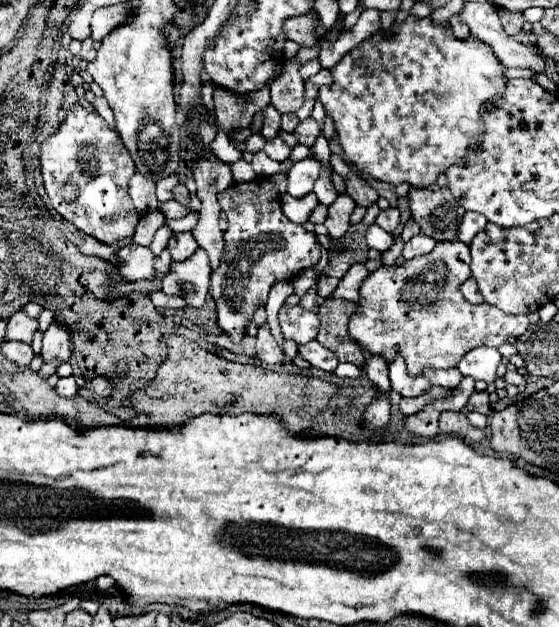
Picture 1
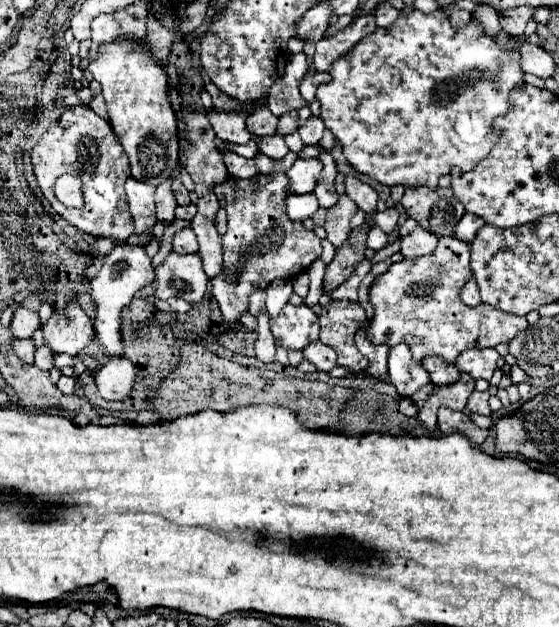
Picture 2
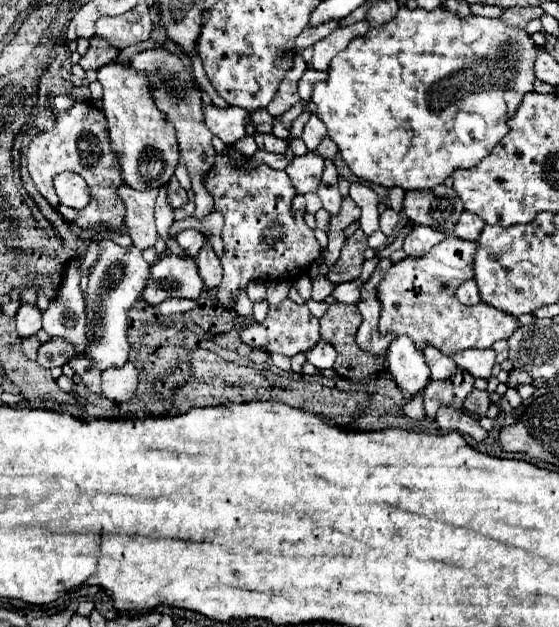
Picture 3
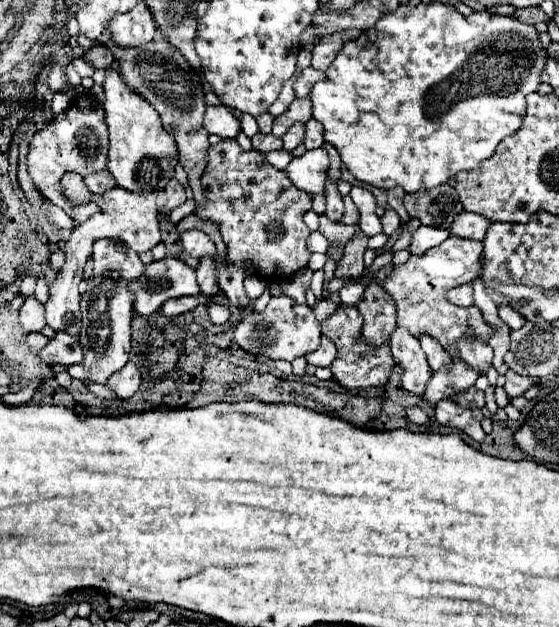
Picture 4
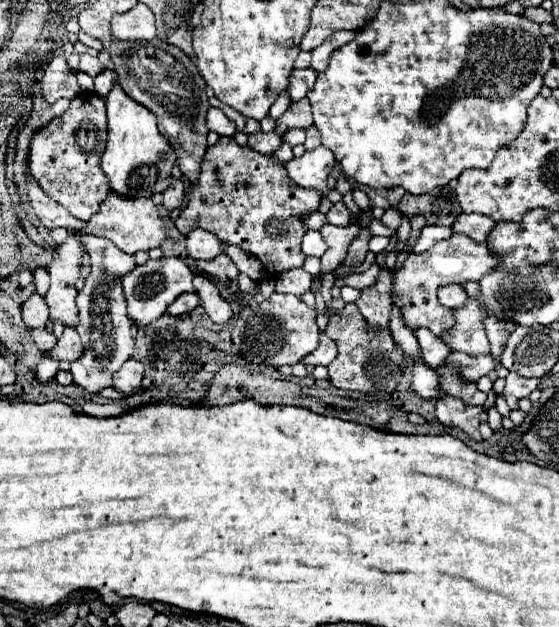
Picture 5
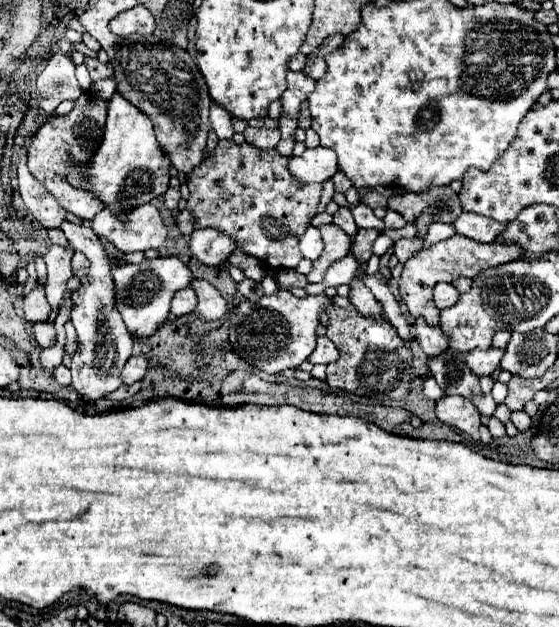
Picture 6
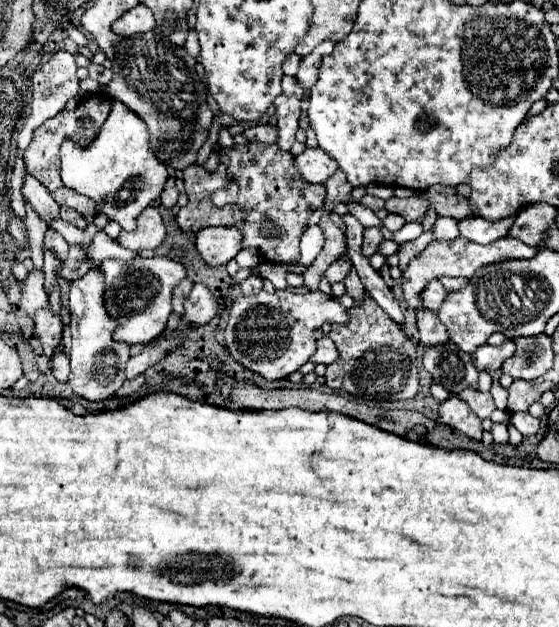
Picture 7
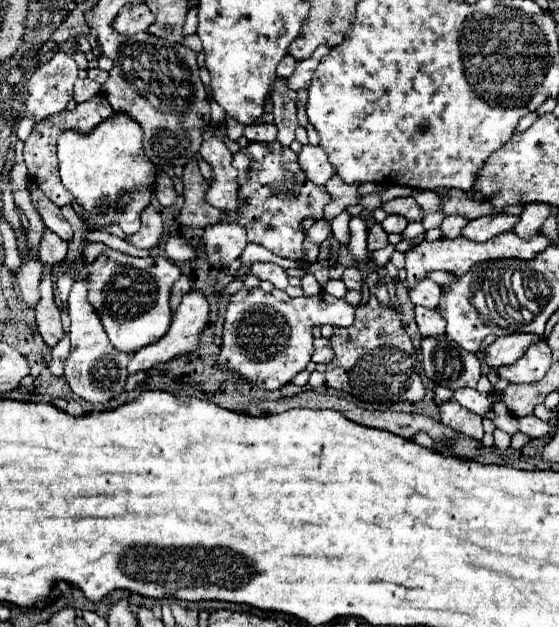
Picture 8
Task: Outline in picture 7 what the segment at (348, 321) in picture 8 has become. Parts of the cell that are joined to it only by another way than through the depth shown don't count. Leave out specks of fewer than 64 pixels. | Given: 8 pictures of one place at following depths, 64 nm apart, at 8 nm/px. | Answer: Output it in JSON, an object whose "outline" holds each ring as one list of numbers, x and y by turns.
{"outline":[[276,290,274,294,260,292,250,296,238,296,232,302,228,326,224,332,226,350,230,358,244,368,258,372,268,382,288,378,310,360,316,350,312,332,324,323,346,324,350,320,348,310,334,296,316,290,304,296,288,290]]}

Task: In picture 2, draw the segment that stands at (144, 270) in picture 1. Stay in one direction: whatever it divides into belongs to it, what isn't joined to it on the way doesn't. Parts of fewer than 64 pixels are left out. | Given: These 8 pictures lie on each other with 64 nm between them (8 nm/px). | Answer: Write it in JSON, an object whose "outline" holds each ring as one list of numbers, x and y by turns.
{"outline":[[116,244,102,260,102,268,98,274,90,280,90,296,94,304,94,322,92,328,98,336,100,350,110,358,122,358,124,356,124,344,122,344,122,310,132,302,136,292,150,284,154,280,154,268,150,258,144,252,144,246,120,246]]}

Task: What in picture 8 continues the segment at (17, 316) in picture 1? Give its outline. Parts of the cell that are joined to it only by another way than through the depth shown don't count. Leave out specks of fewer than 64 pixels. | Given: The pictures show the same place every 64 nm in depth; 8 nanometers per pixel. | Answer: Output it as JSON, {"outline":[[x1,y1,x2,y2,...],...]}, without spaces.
{"outline":[[26,244,26,262,22,262,22,266,16,272,16,282,20,286,20,294,24,304,28,306,36,306,38,298,40,298,40,276,42,276,42,262,36,260,36,256,32,254,30,244]]}

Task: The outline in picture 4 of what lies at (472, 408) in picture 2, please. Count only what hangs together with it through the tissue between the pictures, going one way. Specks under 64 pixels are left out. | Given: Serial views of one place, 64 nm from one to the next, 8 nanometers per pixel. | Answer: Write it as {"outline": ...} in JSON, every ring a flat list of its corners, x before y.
{"outline":[[470,386,470,390,454,394,454,400,460,406,466,406,466,408,482,408,484,406,484,392,480,392,474,386]]}

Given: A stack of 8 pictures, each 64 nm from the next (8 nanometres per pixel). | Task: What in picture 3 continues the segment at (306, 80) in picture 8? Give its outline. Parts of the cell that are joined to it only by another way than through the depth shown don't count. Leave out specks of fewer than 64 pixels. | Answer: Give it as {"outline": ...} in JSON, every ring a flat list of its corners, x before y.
{"outline":[[356,22,344,28,336,28,332,30,332,34,328,34,326,38,322,38,320,42,314,44,314,56,312,56,312,68,314,70,328,70,330,60,342,52,350,40,354,40,356,36,366,34,366,30,370,30,370,26,366,26,366,22]]}

